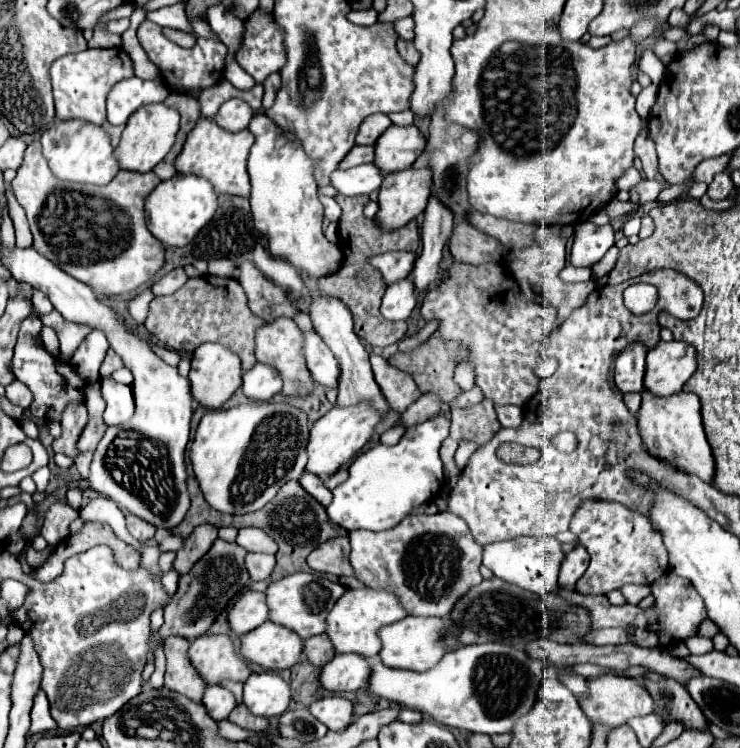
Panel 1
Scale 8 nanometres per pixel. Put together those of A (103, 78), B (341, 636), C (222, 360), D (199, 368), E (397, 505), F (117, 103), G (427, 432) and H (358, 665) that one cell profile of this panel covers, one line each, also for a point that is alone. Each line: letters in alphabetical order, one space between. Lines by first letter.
A
B
C D
E G
F
H

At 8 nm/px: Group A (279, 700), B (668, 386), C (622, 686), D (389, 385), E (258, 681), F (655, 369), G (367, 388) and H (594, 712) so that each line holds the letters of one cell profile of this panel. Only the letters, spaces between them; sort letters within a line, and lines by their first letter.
A E
B F
C H
D
G

